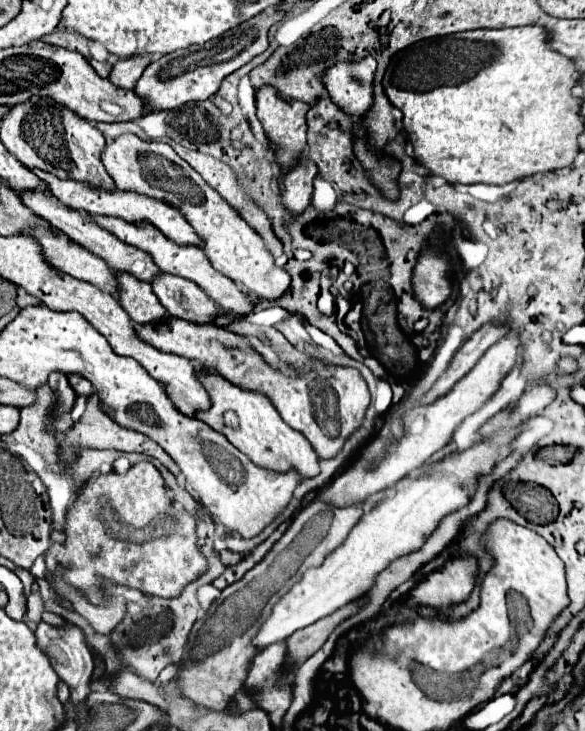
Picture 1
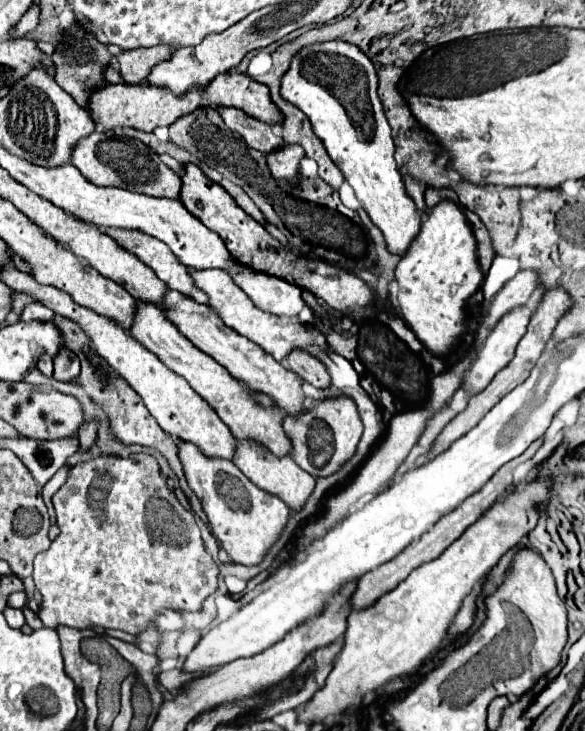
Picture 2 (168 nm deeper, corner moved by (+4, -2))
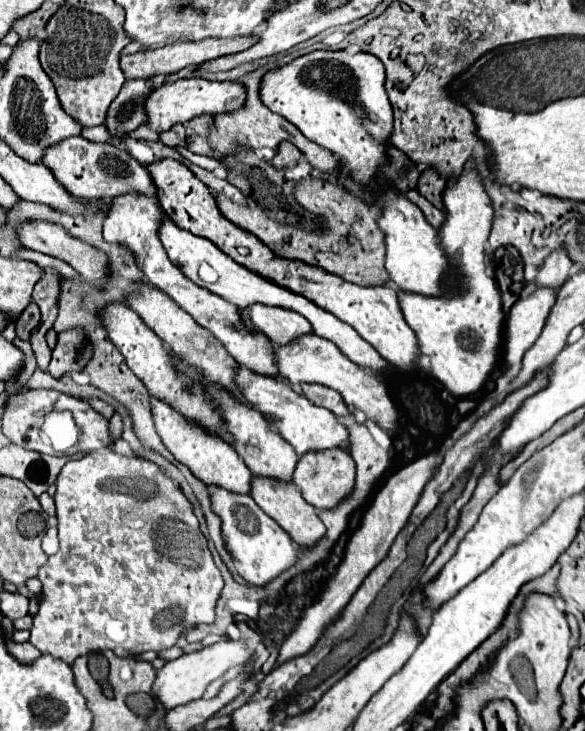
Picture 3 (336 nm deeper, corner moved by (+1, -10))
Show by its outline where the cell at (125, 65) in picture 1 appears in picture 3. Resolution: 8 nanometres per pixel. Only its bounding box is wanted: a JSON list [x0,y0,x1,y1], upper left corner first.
[120,34,256,80]

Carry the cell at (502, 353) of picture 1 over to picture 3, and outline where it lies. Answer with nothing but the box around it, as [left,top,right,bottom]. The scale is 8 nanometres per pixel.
[496,288,556,392]

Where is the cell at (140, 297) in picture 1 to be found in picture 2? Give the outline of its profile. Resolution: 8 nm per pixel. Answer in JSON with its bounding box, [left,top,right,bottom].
[129,302,291,456]

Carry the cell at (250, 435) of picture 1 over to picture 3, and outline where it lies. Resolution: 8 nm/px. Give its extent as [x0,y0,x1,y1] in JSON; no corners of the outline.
[250,476,326,548]

